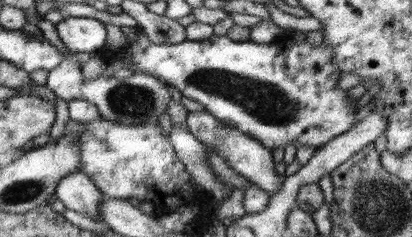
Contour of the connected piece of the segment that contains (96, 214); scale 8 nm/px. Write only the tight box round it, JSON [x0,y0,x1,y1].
[55,172,105,221]

